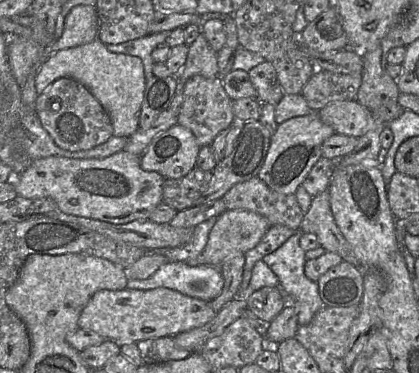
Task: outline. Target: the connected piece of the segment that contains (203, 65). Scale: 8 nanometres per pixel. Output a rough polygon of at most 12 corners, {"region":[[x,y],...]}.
{"region":[[203,33],[188,48],[176,75],[182,84],[195,75],[219,76],[218,53]]}

